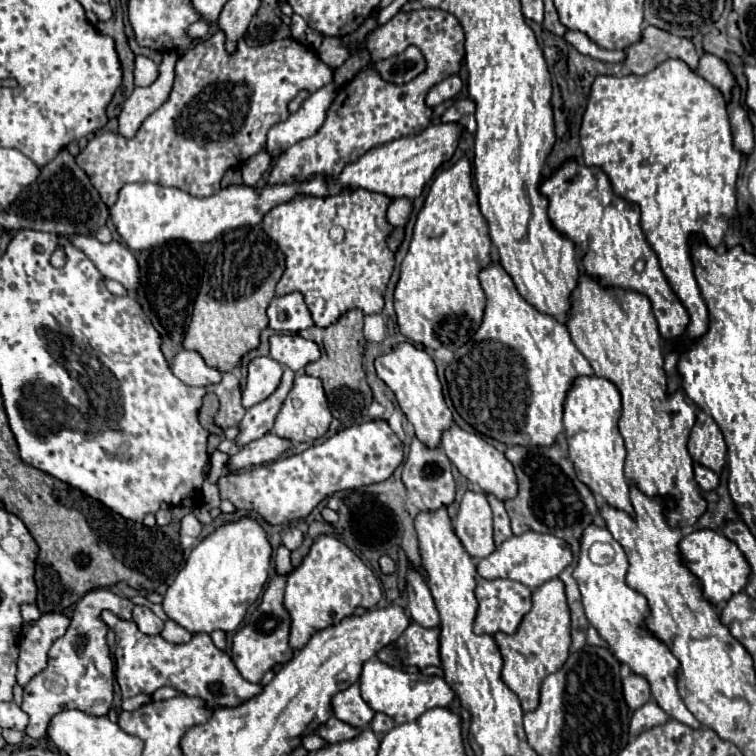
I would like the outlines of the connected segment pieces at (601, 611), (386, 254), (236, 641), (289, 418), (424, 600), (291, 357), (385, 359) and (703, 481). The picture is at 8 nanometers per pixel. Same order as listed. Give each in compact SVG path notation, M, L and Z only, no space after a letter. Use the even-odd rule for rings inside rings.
M588 525L580 537L580 561L574 569L574 579L578 581L582 593L582 605L586 619L590 625L600 633L602 639L608 641L610 651L616 655L618 661L630 665L630 669L648 679L652 687L652 697L656 703L676 721L698 729L698 719L688 711L682 697L678 695L676 687L676 673L678 673L678 659L670 653L670 649L652 637L640 623L648 615L646 597L626 585L626 569L628 557L620 543L616 543L604 527ZM616 551L616 555L615 555Z
M358 189L334 197L300 195L268 211L262 227L286 255L286 269L276 285L276 295L300 291L318 327L336 323L350 309L380 313L386 283L394 267L394 253L386 245L386 237L392 231L392 225L386 221L390 201L386 195ZM332 225L344 227L344 239L340 243L328 237Z
M272 575L260 605L250 615L248 623L234 633L232 637L232 661L240 675L250 683L260 683L262 675L268 669L274 669L278 665L284 665L292 659L292 649L288 645L288 633L290 633L290 615L282 605L284 599L284 587L286 587L286 575Z
M298 373L296 375L296 381L294 381L294 387L292 391L288 393L278 417L276 417L276 423L272 427L272 433L282 437L282 439L290 439L290 441L298 441L298 443L308 443L312 439L318 439L322 437L326 431L328 431L328 425L332 421L332 413L328 409L328 399L324 395L324 389L322 389L322 381L306 375L306 373Z
M408 571L408 613L422 627L440 627L440 617L428 585L416 571Z
M272 335L270 357L294 371L302 371L308 363L318 361L320 347L300 335Z
M404 341L404 343L398 343L394 349L390 349L388 353L376 357L374 367L376 367L376 375L396 395L400 409L404 411L408 421L414 425L416 437L428 447L438 447L444 429L448 429L452 425L452 411L448 409L448 405L444 401L442 383L436 375L436 365L432 361L432 357L424 349Z
M694 463L694 479L702 491L712 491L718 487L718 475L698 463Z

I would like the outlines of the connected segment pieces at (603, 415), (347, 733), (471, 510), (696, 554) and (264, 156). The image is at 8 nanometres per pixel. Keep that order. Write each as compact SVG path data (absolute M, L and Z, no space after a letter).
M598 375L592 377L576 377L564 399L564 437L568 441L570 459L576 467L576 475L582 483L586 483L594 493L598 493L608 505L622 509L626 513L632 511L632 503L628 497L628 483L624 477L624 441L618 433L620 419L620 391L618 387Z
M330 717L322 729L318 729L318 733L326 743L338 743L338 741L346 741L346 739L352 739L358 735L358 729L350 727L348 723L342 723L340 719L336 717Z
M464 493L454 521L454 531L464 549L476 559L488 557L496 549L492 539L492 511L484 493Z
M696 529L678 543L678 549L680 549L684 565L698 579L702 597L706 597L706 601L710 601L710 605L728 601L734 593L738 593L740 589L746 587L748 575L750 575L750 565L746 563L744 555L740 555L740 549L732 541L728 541L724 535L720 535L716 531L708 531L708 529L702 529L702 531Z
M260 151L256 155L252 155L244 165L242 165L243 183L246 185L256 185L268 171L270 167L270 155L266 151Z

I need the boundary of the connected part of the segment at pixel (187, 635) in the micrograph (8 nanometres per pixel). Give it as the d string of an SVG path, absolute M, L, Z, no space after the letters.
M166 621L164 623L164 629L162 629L162 633L160 633L166 641L170 641L170 643L188 643L190 639L192 639L192 633L190 631L186 631L186 629L182 629L178 623L174 623L174 621Z

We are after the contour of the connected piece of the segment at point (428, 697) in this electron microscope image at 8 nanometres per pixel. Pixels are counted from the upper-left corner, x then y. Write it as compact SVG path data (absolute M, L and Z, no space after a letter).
M376 657L364 663L360 675L360 693L370 709L390 715L396 723L416 721L424 711L434 707L448 707L454 699L454 691L442 677L424 677L422 673L406 673L400 669L392 669Z

